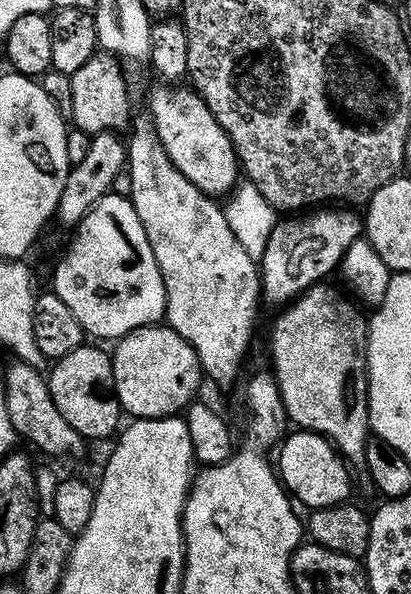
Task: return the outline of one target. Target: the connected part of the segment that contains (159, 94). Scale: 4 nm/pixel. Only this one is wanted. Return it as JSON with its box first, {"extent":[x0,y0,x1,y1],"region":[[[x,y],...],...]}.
{"extent":[147,87,239,198],"region":[[[161,87],[163,88],[150,90],[147,112],[157,131],[159,142],[163,144],[163,150],[167,152],[179,174],[183,174],[183,178],[187,178],[208,196],[221,198],[221,195],[224,197],[232,193],[239,180],[237,155],[223,126],[215,122],[215,114],[211,114],[201,95],[193,91],[192,87]]]}

